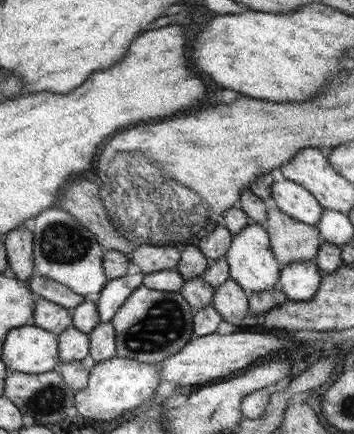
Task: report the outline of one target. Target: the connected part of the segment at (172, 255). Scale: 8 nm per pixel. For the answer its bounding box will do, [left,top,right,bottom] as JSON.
[129,245,180,275]

